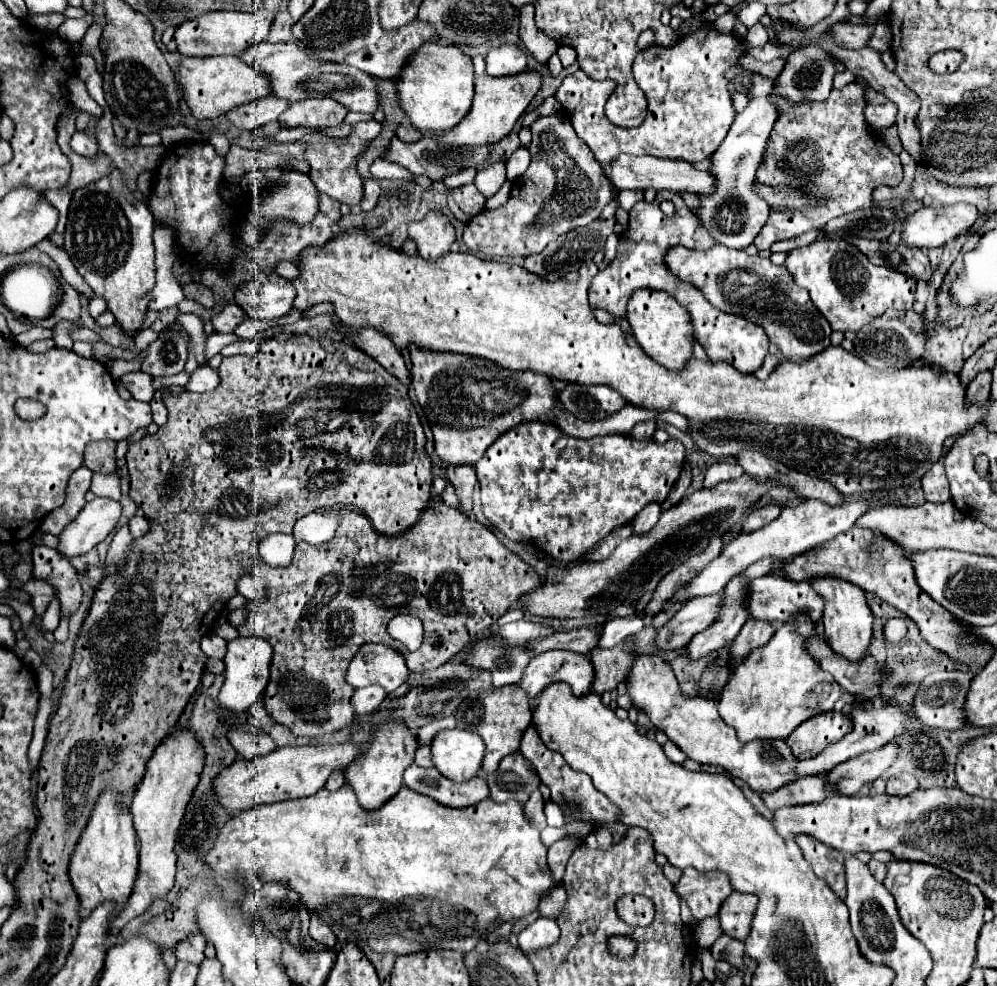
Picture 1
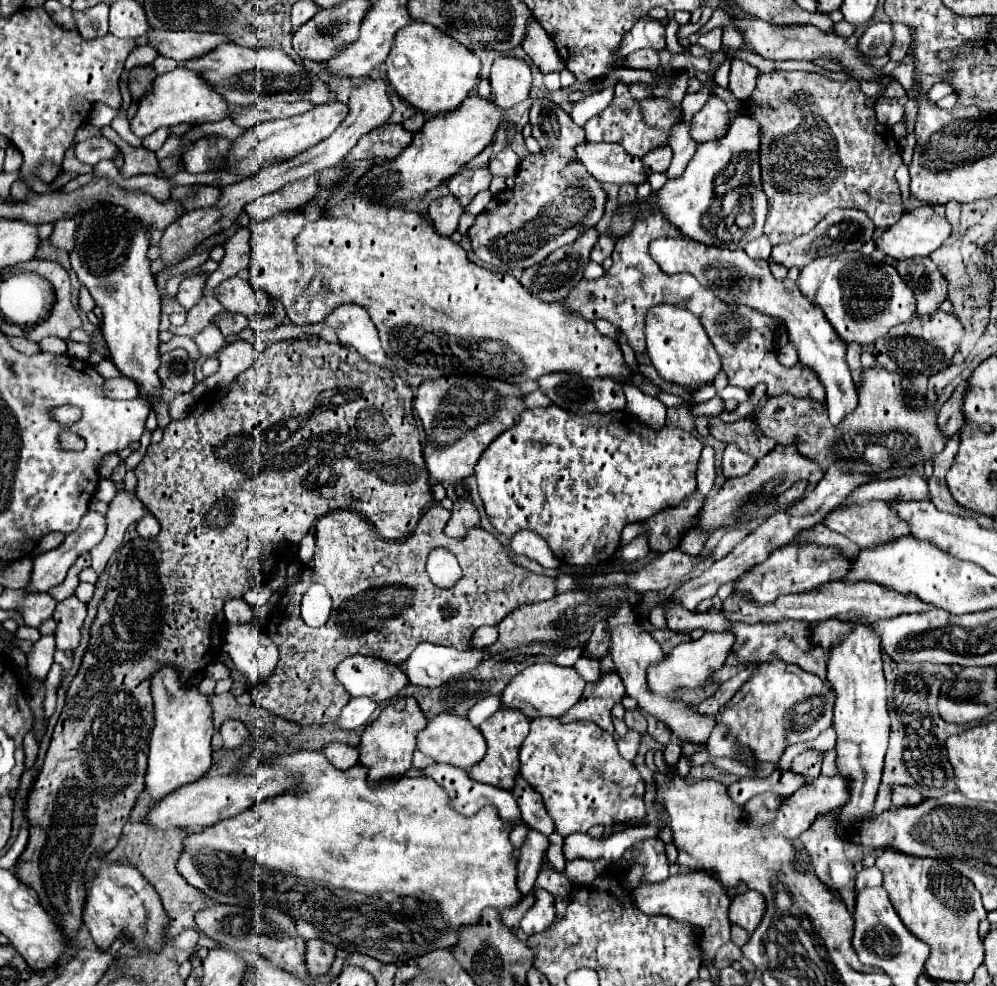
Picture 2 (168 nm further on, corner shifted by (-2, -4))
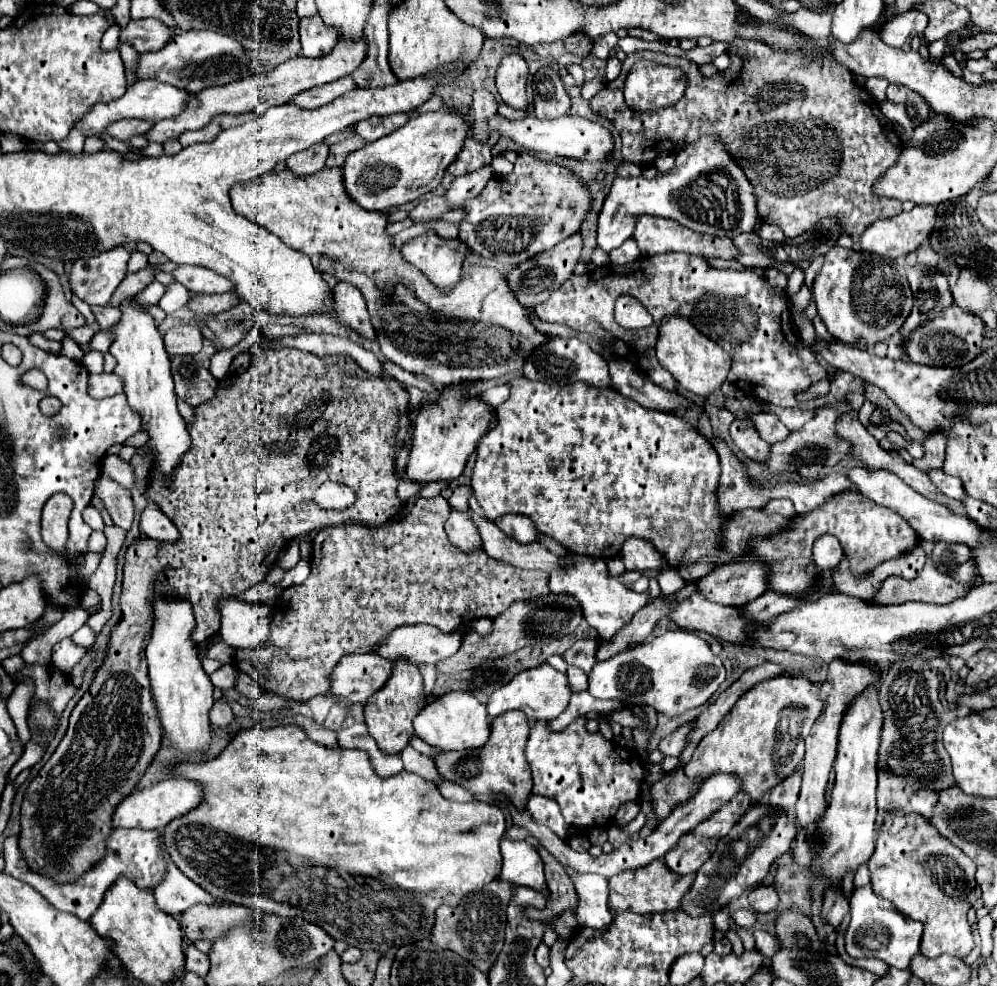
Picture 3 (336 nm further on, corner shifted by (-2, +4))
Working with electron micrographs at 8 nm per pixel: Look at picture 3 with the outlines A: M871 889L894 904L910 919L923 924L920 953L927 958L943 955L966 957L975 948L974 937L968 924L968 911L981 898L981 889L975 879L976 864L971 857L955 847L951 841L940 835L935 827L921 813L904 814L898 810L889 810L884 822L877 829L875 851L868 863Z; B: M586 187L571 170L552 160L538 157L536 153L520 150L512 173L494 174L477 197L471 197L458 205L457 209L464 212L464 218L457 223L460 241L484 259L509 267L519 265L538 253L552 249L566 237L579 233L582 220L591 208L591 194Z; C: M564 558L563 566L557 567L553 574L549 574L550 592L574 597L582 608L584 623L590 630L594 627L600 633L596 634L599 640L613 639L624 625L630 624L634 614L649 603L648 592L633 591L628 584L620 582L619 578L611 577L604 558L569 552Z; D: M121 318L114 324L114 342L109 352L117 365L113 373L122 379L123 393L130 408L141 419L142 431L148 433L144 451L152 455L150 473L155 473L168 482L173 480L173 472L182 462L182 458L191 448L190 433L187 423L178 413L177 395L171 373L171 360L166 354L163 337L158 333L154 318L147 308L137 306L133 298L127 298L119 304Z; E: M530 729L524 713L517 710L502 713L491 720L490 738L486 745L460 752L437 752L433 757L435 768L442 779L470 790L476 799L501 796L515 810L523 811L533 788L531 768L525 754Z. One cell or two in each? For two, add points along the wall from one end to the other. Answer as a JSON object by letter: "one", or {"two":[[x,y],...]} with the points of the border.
{"A":"one","B":"one","C":"one","D":"one","E":"one"}

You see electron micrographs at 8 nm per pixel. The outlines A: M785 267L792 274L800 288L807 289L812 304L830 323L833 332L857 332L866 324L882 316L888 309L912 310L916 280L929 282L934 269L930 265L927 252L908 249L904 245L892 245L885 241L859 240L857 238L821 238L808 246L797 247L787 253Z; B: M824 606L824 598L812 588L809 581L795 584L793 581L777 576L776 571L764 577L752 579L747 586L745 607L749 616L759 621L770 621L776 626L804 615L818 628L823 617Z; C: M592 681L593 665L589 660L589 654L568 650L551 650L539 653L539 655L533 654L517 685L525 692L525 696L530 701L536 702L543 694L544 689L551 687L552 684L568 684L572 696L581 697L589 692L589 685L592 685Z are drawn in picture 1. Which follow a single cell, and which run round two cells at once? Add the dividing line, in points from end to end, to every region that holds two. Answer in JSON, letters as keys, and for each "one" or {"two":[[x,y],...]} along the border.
{"A":{"two":[[846,240],[851,242],[871,262],[889,266],[911,276],[915,280]]},"B":"one","C":"one"}

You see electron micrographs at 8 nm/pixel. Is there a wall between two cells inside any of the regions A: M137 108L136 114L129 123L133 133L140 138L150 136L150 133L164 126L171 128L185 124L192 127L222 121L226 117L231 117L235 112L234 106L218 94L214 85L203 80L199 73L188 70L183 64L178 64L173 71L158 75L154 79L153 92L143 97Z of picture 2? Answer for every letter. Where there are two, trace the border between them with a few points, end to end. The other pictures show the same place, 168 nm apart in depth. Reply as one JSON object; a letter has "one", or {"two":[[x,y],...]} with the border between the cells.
{"A":"one"}

